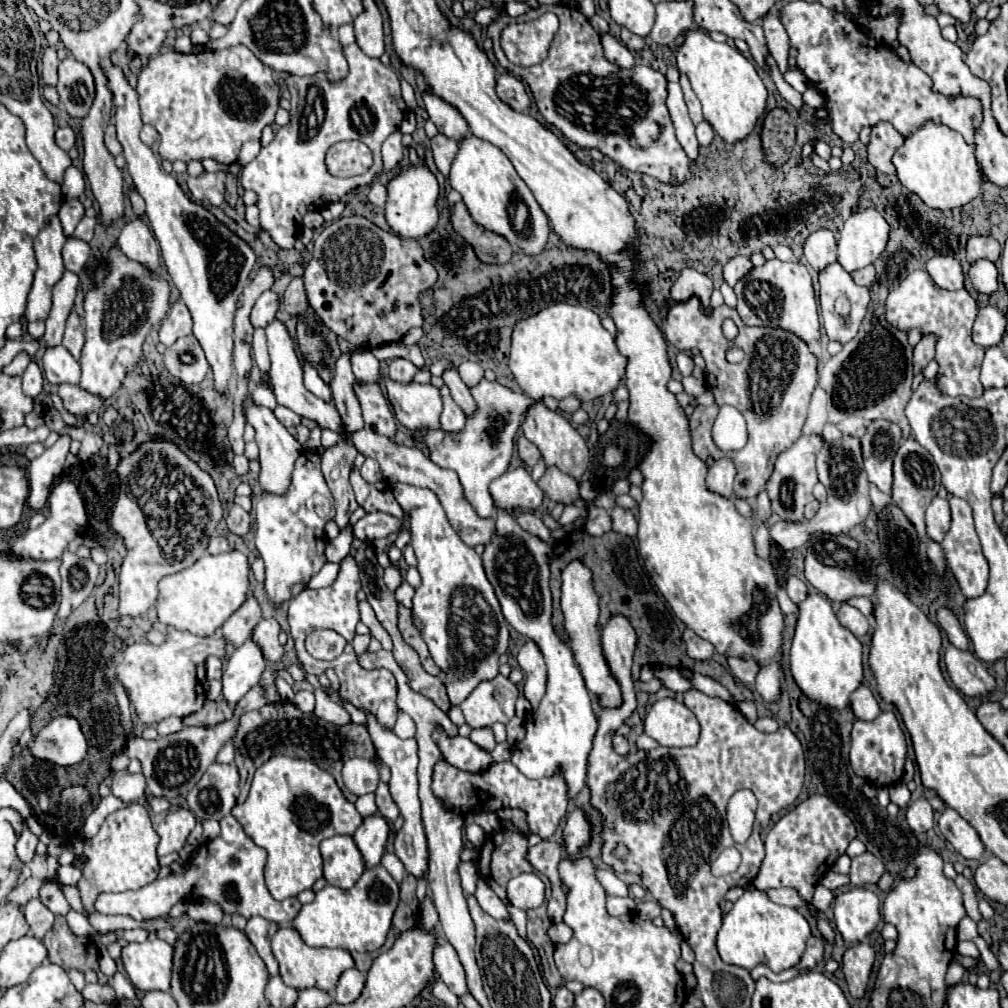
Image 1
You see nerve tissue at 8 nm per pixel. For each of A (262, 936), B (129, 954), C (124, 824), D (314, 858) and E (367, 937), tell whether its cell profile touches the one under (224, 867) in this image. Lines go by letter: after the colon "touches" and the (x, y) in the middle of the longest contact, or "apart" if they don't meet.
A: touches (265, 918)
B: apart
C: touches (120, 892)
D: touches (266, 859)
E: touches (296, 915)

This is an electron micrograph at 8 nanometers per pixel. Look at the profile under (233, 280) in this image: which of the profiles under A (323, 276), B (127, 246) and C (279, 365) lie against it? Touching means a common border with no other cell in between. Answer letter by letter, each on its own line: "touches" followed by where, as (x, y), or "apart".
A: apart
B: touches (152, 233)
C: apart

